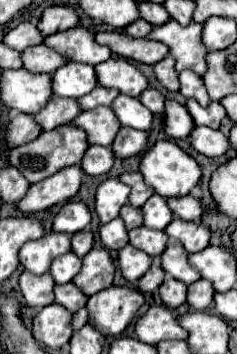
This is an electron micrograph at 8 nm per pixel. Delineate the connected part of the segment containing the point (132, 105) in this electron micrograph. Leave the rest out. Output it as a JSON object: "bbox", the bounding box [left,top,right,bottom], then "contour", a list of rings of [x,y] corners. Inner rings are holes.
{"bbox":[111,95,153,131],"contour":[[[119,95],[113,105],[111,105],[117,121],[123,127],[133,127],[133,129],[143,129],[147,131],[153,121],[153,113],[135,97],[129,95]]]}

